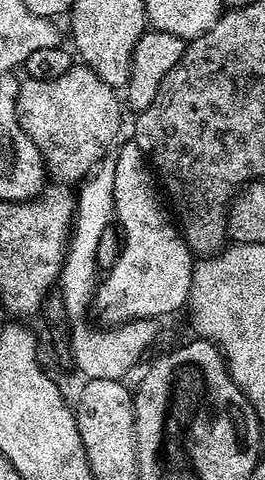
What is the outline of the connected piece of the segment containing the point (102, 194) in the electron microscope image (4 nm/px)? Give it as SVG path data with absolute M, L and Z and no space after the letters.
M108 155L99 162L97 168L78 186L77 208L73 218L73 232L67 246L67 260L63 262L63 270L59 272L58 292L63 292L63 305L68 318L72 322L79 321L92 304L97 288L97 247L101 243L101 235L112 224L115 204L113 203L113 167L114 156Z

